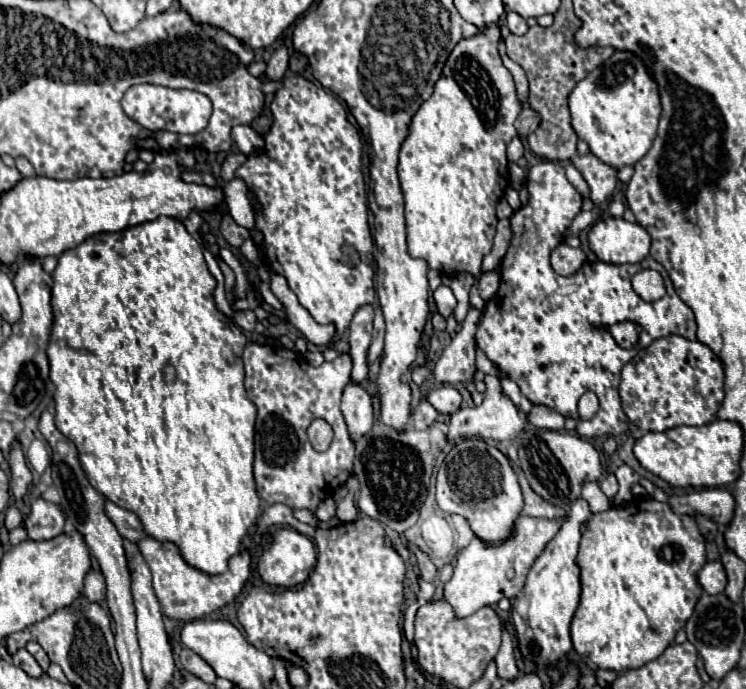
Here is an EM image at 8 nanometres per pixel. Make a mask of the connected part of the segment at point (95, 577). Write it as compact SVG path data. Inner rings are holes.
M90 570L84 578L84 594L90 598L90 602L102 602L106 594L106 582L100 570Z

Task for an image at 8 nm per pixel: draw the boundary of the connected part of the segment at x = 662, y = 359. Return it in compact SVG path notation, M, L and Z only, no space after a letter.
M666 336L642 348L624 368L620 382L622 408L632 424L642 432L666 432L676 426L704 426L716 420L716 412L724 400L724 366L720 358L702 342L686 340L682 336Z

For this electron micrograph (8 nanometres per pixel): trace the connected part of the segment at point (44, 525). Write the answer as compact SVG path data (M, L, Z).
M38 498L32 504L32 512L24 518L24 528L30 540L52 540L62 534L64 516L56 504Z

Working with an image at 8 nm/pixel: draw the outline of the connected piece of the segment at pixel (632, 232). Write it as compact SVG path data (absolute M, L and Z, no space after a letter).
M624 218L598 220L588 232L588 244L602 262L638 264L650 252L650 234Z

